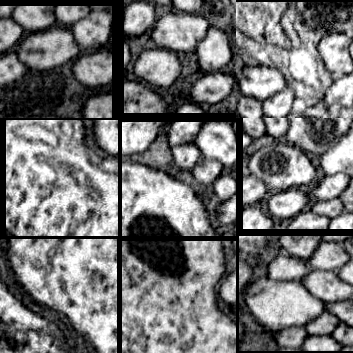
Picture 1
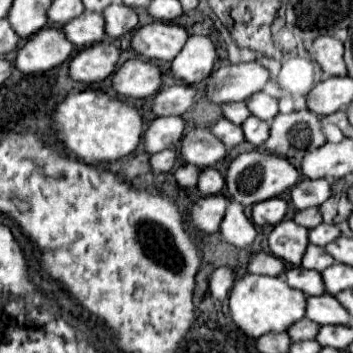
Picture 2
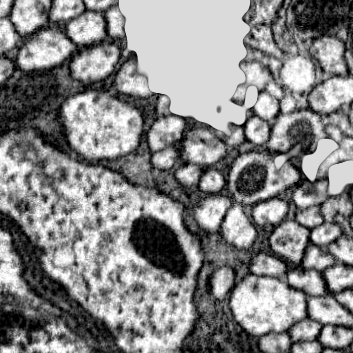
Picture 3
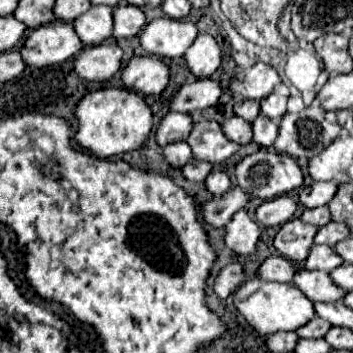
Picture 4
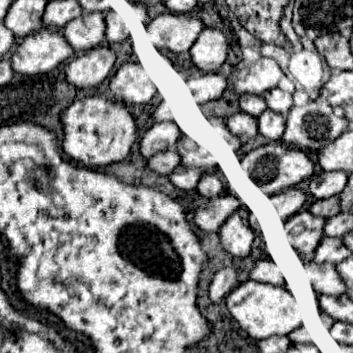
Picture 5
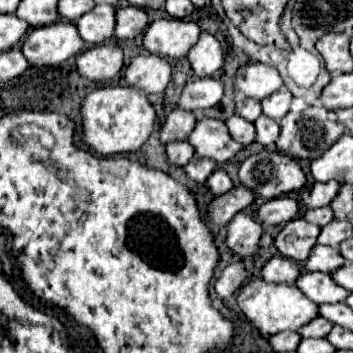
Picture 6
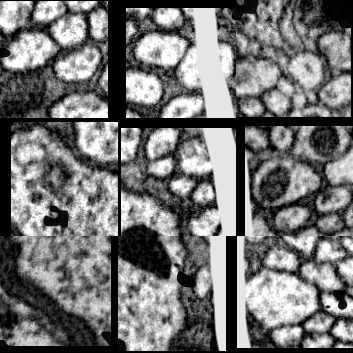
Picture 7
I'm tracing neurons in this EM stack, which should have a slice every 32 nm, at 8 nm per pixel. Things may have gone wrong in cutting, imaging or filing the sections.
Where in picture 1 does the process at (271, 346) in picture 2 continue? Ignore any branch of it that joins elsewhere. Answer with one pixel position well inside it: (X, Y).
(291, 338)

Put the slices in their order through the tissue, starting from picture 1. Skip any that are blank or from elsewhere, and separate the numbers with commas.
1, 6, 4, 5, 7, 3, 2

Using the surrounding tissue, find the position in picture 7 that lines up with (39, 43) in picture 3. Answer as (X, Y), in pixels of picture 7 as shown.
(21, 45)

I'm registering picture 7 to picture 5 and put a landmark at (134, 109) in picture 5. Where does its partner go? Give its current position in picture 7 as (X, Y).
(146, 110)

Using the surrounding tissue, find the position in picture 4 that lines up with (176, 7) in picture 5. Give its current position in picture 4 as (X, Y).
(169, 13)

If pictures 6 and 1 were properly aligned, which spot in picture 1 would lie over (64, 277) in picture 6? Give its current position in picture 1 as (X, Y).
(63, 280)

